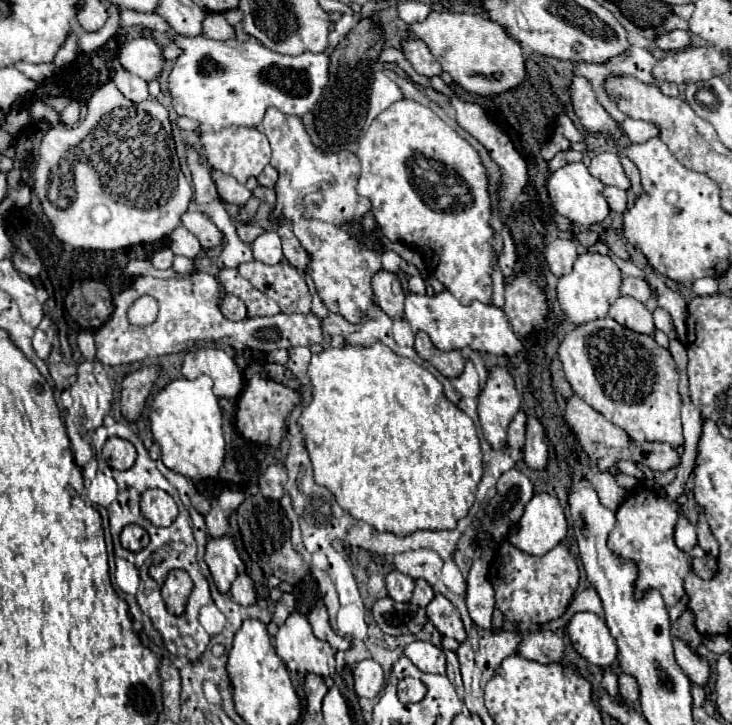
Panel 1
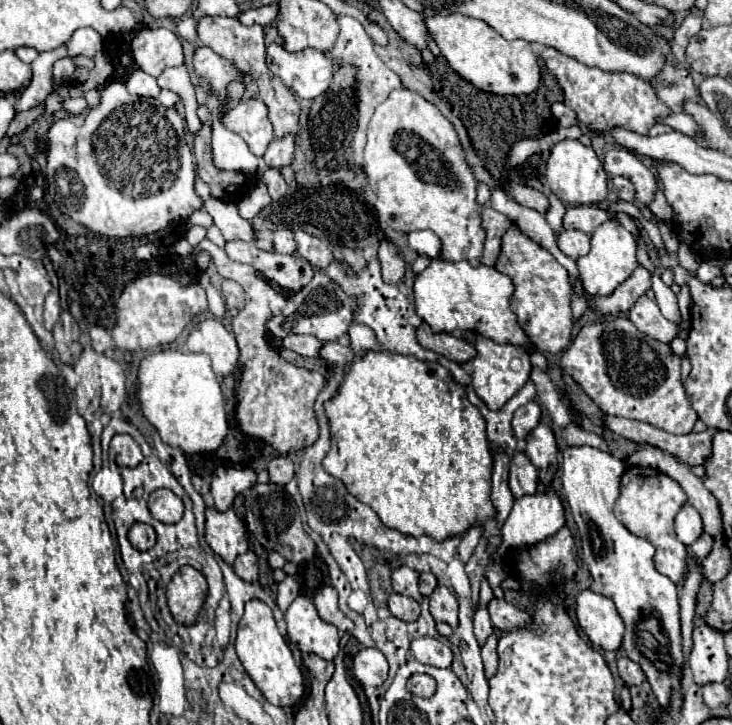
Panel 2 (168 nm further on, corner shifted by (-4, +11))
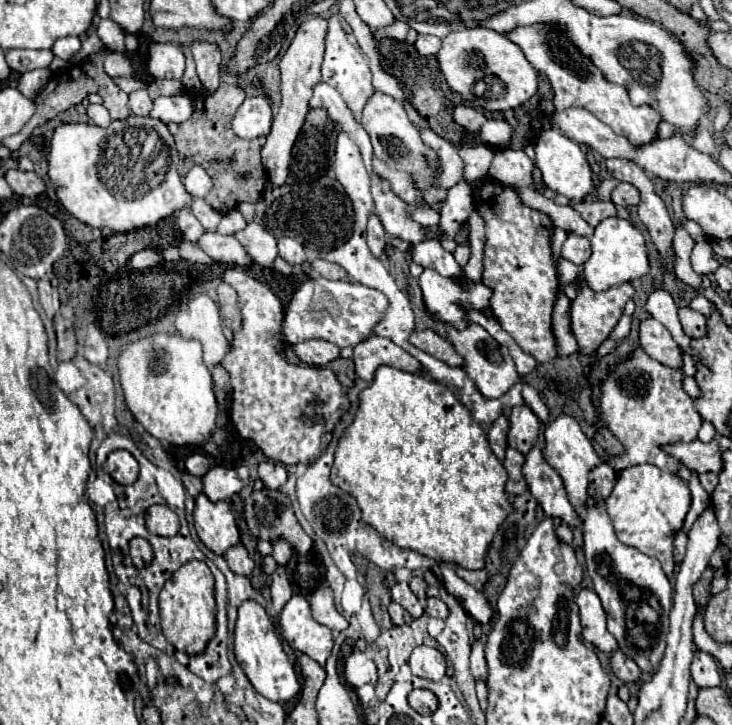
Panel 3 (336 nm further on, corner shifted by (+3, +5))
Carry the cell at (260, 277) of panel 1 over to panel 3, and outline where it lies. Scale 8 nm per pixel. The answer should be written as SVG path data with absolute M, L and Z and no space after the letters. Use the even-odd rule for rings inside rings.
M204 233L196 247L202 249L208 257L212 257L218 263L236 263L236 265L250 265L252 259L244 251L244 247L232 237L232 235L220 235L220 233Z

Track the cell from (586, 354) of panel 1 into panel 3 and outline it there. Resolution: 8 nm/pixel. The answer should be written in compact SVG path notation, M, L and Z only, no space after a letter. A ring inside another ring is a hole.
M642 349L634 351L626 363L620 363L612 369L602 385L600 411L604 415L606 427L626 449L624 455L608 459L614 471L642 463L656 465L666 473L676 473L680 469L680 463L670 453L662 451L662 447L694 441L702 425L702 417L698 415L690 395L682 389L682 381L684 375L680 369L670 369L654 361Z

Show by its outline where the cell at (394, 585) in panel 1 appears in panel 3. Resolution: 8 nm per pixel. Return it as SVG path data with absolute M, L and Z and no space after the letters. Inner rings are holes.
M398 583L398 585L394 585L394 589L392 589L392 599L394 599L396 603L400 603L400 605L402 605L414 619L422 617L424 609L422 609L420 601L416 599L416 595L410 591L410 587L408 587L406 583Z

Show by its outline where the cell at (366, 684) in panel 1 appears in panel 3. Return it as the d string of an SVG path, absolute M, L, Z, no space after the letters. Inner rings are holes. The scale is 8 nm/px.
M354 651L348 659L346 659L346 671L344 671L346 681L352 687L362 687L366 683L376 685L378 675L376 675L376 663L372 661L372 657L364 651Z

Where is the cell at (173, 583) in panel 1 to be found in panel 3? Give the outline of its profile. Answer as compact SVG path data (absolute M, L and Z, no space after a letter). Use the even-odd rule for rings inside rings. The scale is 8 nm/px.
M192 559L184 563L162 587L160 591L160 619L166 641L174 645L176 651L186 655L200 655L206 643L216 631L216 599L214 599L214 577L204 561Z

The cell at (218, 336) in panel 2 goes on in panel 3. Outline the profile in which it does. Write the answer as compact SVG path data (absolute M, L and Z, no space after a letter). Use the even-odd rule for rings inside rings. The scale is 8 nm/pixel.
M196 293L188 297L176 315L176 329L184 337L198 339L204 345L204 363L208 367L214 367L224 359L228 341L222 333L218 303L210 295Z

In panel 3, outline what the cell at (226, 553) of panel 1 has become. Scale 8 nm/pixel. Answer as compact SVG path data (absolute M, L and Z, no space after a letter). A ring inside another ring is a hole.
M204 493L196 497L194 527L202 543L216 555L222 555L228 547L240 543L238 527L230 511L230 505L226 501L212 503Z

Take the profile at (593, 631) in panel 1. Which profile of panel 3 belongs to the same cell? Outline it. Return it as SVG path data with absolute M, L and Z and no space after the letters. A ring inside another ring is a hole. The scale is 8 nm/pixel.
M582 589L576 595L576 603L580 607L580 619L582 619L582 635L586 641L590 641L600 651L616 651L616 639L606 629L606 613L602 609L602 603L598 595L592 589Z

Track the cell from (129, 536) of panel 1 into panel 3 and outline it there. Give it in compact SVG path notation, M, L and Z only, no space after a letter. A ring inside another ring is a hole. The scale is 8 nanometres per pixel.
M134 537L130 541L130 557L136 565L136 569L142 569L142 567L148 567L152 563L152 547L146 539L142 537Z

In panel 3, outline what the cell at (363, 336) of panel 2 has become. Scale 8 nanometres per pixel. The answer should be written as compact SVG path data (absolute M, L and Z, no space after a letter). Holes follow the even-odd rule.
M372 335L368 341L358 343L354 347L352 359L356 363L356 375L366 383L372 383L374 371L380 365L390 365L394 369L408 371L408 373L422 371L422 363L418 363L410 353L402 351L402 347L394 345L390 339L378 335Z

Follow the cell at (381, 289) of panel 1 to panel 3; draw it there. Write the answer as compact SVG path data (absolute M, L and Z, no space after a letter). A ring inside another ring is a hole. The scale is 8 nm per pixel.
M372 213L370 219L368 219L368 247L370 247L374 257L380 257L388 247L386 231L384 231L384 227L382 227L376 213Z

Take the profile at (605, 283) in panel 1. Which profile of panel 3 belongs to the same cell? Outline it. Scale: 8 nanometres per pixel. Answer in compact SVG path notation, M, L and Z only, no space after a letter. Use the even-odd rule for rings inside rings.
M608 217L594 229L592 255L584 263L584 271L582 271L582 279L594 291L604 291L612 285L620 285L620 283L640 279L648 271L650 271L650 263L648 263L646 241L644 241L642 231L632 221L620 219L620 217Z

